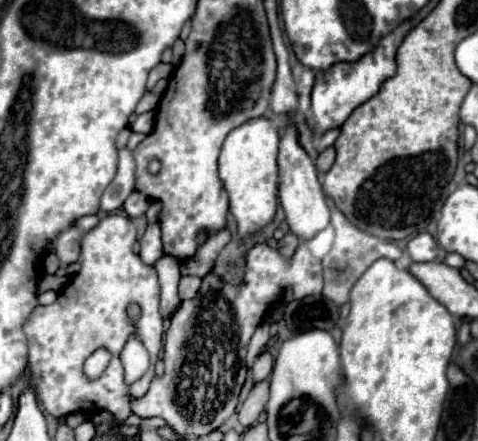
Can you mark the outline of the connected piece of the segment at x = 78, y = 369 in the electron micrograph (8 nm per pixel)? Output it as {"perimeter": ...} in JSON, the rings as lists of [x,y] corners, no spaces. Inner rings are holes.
{"perimeter":[[[125,214],[103,216],[99,224],[81,238],[81,270],[73,278],[73,284],[69,284],[53,304],[37,306],[25,320],[23,330],[29,342],[29,370],[35,376],[37,396],[41,406],[57,418],[73,412],[89,414],[93,406],[95,410],[109,410],[117,420],[127,420],[131,416],[129,402],[145,396],[155,376],[155,362],[163,340],[159,280],[155,268],[145,266],[133,252],[133,240],[137,240],[137,230],[131,218]],[[129,304],[139,306],[141,314],[137,320],[129,318]],[[129,336],[137,336],[151,354],[151,368],[131,386],[123,380],[119,360]],[[99,348],[111,352],[111,362],[101,378],[89,380],[83,374],[83,362]]]}

